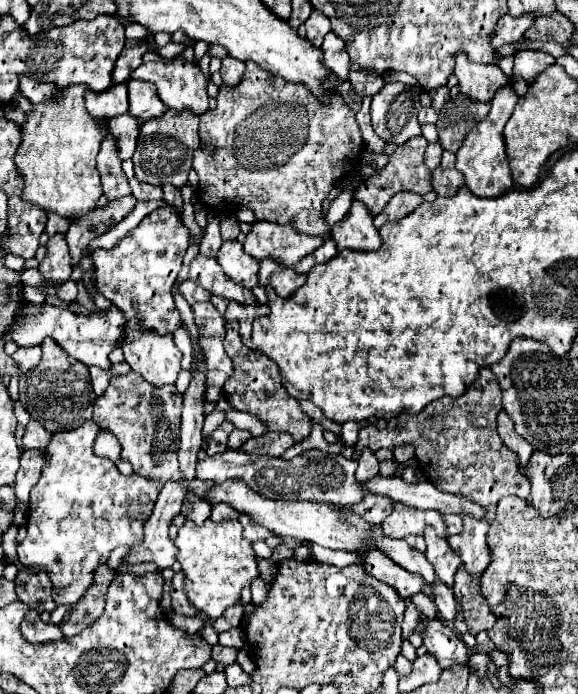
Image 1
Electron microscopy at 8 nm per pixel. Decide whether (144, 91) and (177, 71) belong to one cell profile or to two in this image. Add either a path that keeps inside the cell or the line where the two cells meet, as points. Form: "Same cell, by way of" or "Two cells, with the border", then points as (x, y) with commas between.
Two cells, with the border (131, 79), (153, 83), (157, 88), (160, 100), (166, 106), (169, 106), (169, 109)

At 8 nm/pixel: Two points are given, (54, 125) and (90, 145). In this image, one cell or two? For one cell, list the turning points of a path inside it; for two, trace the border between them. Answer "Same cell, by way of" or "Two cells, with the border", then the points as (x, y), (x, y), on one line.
Same cell, by way of (76, 134)

